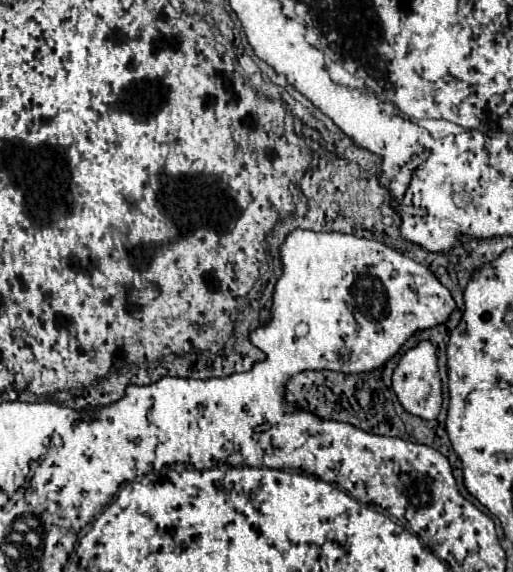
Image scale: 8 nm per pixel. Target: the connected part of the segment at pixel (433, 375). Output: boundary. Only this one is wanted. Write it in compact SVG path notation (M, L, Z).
M420 341L403 354L393 373L393 391L397 393L401 405L407 411L411 411L413 415L424 420L437 419L437 415L441 411L441 403L443 403L443 387L441 387L436 350L429 341Z

